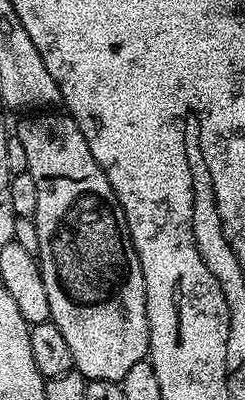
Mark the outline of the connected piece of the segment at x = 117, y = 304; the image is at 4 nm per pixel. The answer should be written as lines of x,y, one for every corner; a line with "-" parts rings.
46,110
41,114
26,114
16,128
16,135
20,138
20,146
24,146
24,154
28,154
28,166
26,171
32,174
32,179
36,182
36,214
32,217
36,226
36,234
40,234
40,250
38,251
38,264
42,267
42,277
44,278
44,290
48,293
48,310
50,311
50,321
64,334
68,341
68,350
72,350
74,359
73,371
79,372
87,380
113,380
120,382
124,374
128,374
131,366
136,366
136,362
147,359
150,350
150,327
148,326
148,314
146,313
146,287
144,286
144,274
140,266
138,251
134,248
134,243
130,237
130,231
124,218
124,210
104,174
104,170
92,158
92,150
88,150
88,142
80,130
80,126
68,114
57,116
56,111

